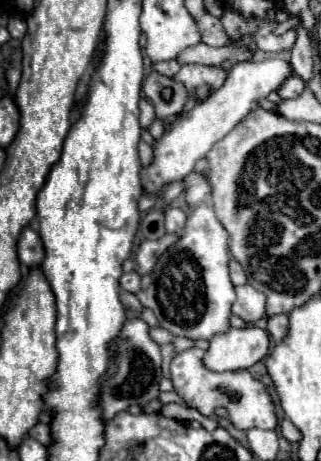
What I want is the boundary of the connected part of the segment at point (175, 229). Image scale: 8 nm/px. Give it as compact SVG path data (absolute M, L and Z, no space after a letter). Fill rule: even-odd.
M171 206L165 210L165 230L169 234L181 234L185 220L187 220L187 214L183 210L171 208Z

